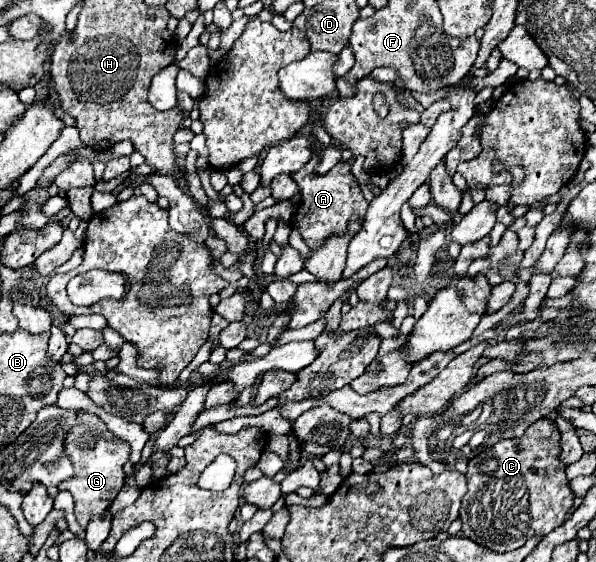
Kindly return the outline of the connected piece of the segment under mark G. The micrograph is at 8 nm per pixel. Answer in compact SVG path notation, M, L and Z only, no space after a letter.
M82 412L76 428L72 428L72 432L68 434L66 452L68 456L72 456L74 476L66 480L64 484L60 484L58 488L68 490L74 496L76 520L82 528L86 528L90 518L104 514L104 510L110 508L116 494L120 492L124 484L124 476L126 476L122 472L122 466L128 462L130 446L124 440L116 438L96 414Z

